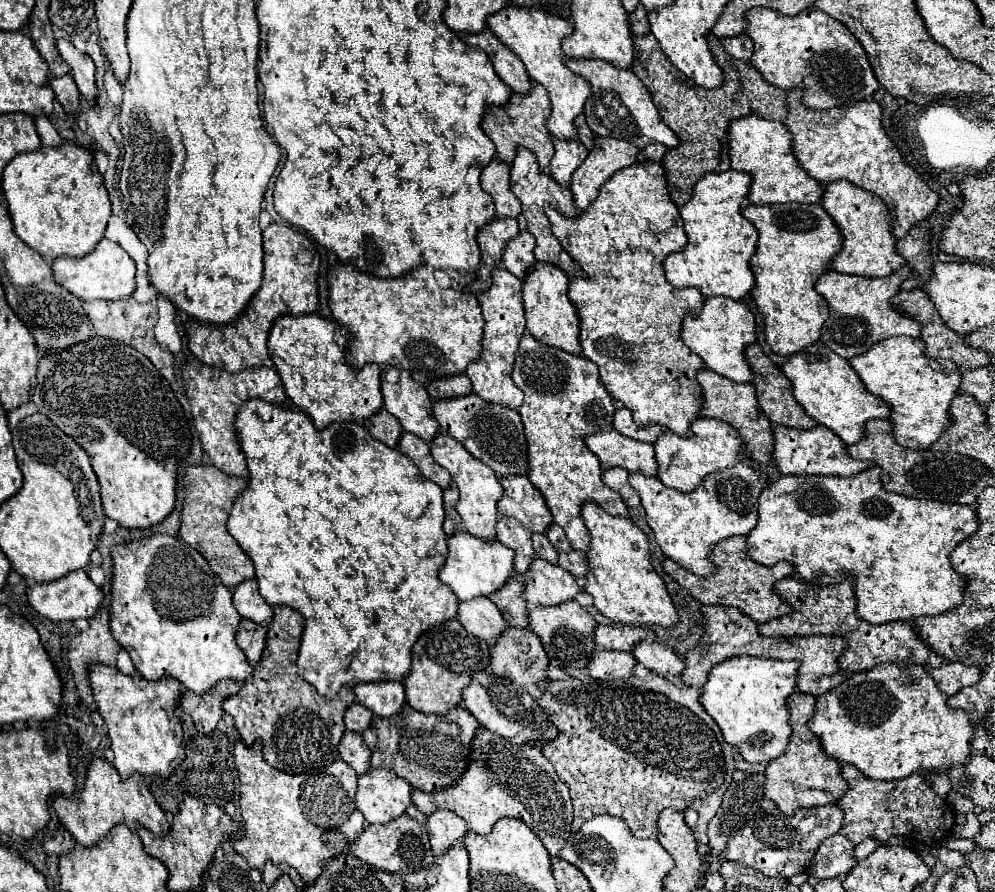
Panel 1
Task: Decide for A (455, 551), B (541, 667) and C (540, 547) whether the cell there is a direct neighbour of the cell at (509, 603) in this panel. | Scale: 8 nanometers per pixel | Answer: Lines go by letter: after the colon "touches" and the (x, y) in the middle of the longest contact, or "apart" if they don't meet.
A: touches (502, 586)
B: touches (518, 627)
C: apart

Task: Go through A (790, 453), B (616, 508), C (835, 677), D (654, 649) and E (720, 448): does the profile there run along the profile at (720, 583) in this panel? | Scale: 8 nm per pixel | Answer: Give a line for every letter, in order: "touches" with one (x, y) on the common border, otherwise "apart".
A: touches (764, 564)
B: apart
C: touches (734, 607)
D: apart
E: apart

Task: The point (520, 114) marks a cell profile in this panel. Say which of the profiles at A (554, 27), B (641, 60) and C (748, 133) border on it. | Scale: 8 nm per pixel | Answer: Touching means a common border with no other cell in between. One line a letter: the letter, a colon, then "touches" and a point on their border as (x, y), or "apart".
A: touches (549, 107)
B: apart
C: apart

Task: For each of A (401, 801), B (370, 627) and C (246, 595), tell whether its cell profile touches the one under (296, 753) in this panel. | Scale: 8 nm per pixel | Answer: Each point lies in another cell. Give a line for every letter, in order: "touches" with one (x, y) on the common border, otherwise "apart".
A: apart
B: touches (298, 652)
C: touches (272, 616)

